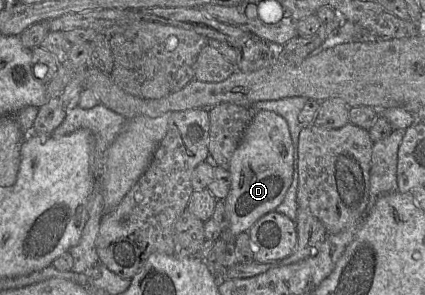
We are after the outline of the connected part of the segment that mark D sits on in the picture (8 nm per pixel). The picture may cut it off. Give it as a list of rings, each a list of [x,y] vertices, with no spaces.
[[[255,111],[228,167],[230,191],[224,199],[229,214],[229,230],[237,236],[248,230],[283,202],[294,174],[294,147],[287,121],[271,111]]]

